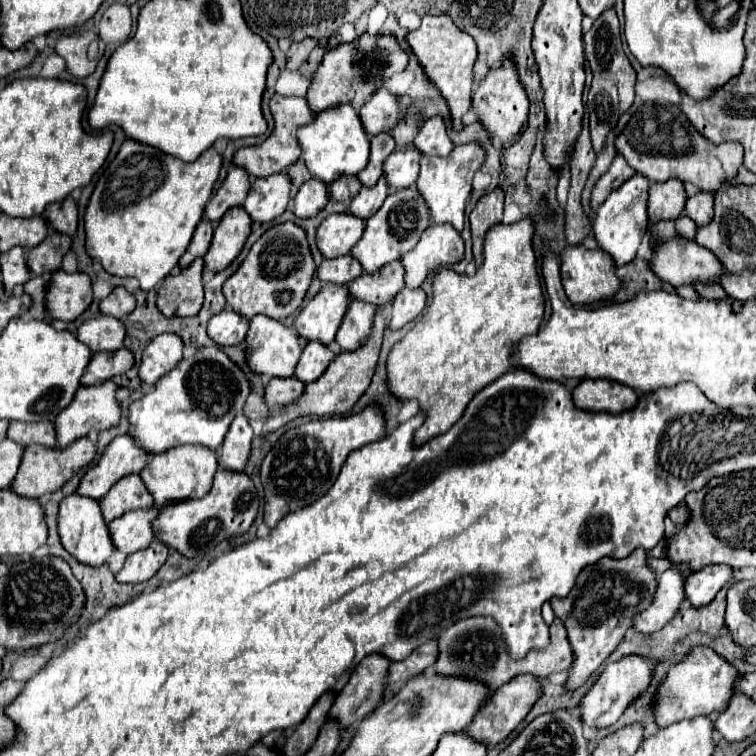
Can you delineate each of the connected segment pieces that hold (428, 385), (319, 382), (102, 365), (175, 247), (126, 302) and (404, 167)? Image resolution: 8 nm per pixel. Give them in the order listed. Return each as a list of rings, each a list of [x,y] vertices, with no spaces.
[[[535,216],[493,226],[485,236],[483,264],[473,276],[441,268],[433,280],[435,294],[427,314],[391,350],[389,390],[405,400],[417,398],[427,410],[425,424],[415,432],[417,444],[447,432],[463,416],[471,398],[511,368],[511,356],[521,338],[539,330],[545,298],[535,270],[535,226]]]
[[[377,310],[375,324],[373,324],[373,330],[371,330],[371,336],[367,338],[367,342],[361,348],[353,350],[353,352],[341,352],[329,364],[329,368],[323,372],[323,376],[319,376],[315,382],[305,386],[305,394],[297,404],[289,406],[285,412],[275,414],[275,416],[271,416],[267,420],[267,424],[263,428],[263,434],[269,434],[269,432],[277,430],[279,426],[287,424],[289,420],[293,420],[297,416],[303,416],[303,414],[321,414],[321,416],[323,414],[345,414],[359,400],[359,396],[367,390],[367,386],[371,382],[375,364],[377,364],[377,358],[379,358],[379,346],[381,346],[381,338],[383,338],[383,328],[385,328],[385,318]]]
[[[127,348],[93,354],[93,358],[91,358],[91,362],[89,362],[89,366],[87,366],[87,370],[85,370],[83,378],[81,378],[81,384],[91,386],[91,384],[99,384],[103,380],[121,376],[133,364],[135,364],[135,356]]]
[[[125,140],[115,160],[105,168],[85,212],[85,232],[87,232],[87,252],[91,258],[99,258],[103,270],[115,276],[131,276],[141,282],[143,290],[153,290],[157,282],[171,274],[179,258],[187,250],[197,222],[203,216],[205,204],[213,194],[213,186],[219,178],[223,166],[221,154],[211,148],[205,150],[195,162],[179,162],[153,146],[143,146],[143,142]]]
[[[117,286],[117,288],[113,288],[113,292],[101,302],[99,308],[101,308],[101,312],[107,314],[107,316],[115,316],[115,318],[123,320],[123,318],[127,318],[127,314],[131,314],[131,310],[135,308],[135,296],[133,296],[129,290]]]
[[[413,144],[395,150],[383,166],[383,172],[387,176],[389,182],[389,190],[395,192],[397,188],[407,188],[411,186],[417,176],[419,176],[419,160],[423,154],[419,154],[419,150],[415,150]]]

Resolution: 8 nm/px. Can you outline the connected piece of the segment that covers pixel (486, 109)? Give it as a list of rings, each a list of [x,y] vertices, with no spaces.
[[[507,62],[507,66],[501,66],[499,70],[489,70],[489,74],[481,82],[475,84],[473,110],[477,112],[483,126],[493,136],[497,136],[505,148],[511,146],[513,142],[517,142],[519,132],[523,130],[523,126],[527,122],[529,98],[527,98],[527,92],[523,92],[523,82],[519,82],[519,78],[515,78],[515,66],[511,66],[511,62]]]

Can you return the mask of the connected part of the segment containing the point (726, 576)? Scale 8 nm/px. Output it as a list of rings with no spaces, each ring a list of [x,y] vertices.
[[[715,564],[715,566],[707,566],[703,570],[697,570],[685,582],[687,600],[693,606],[705,606],[707,602],[711,602],[715,598],[715,594],[727,582],[731,582],[731,578],[733,578],[731,566],[723,566],[723,564]]]

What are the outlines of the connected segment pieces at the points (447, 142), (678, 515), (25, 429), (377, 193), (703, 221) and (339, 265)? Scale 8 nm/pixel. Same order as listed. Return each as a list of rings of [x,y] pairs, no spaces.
[[[439,114],[433,116],[433,118],[429,118],[429,120],[423,124],[423,128],[421,128],[421,132],[417,134],[417,138],[413,140],[413,144],[415,144],[423,154],[429,154],[429,156],[433,156],[433,154],[447,156],[447,154],[455,148],[453,140],[451,140],[449,134],[447,134],[445,120],[443,120],[443,116],[439,116]]]
[[[675,506],[667,513],[675,524],[684,525],[689,519],[689,509],[686,506]]]
[[[11,422],[7,430],[7,438],[15,440],[21,446],[43,444],[49,448],[57,446],[55,424],[53,422]]]
[[[379,180],[375,188],[373,186],[371,188],[369,186],[363,186],[359,190],[359,194],[353,198],[349,210],[353,214],[361,216],[361,218],[369,218],[369,216],[373,216],[379,210],[379,206],[385,202],[387,194],[389,194],[387,192],[387,184],[383,180]]]
[[[699,192],[691,196],[685,204],[685,214],[697,224],[697,226],[707,226],[713,218],[713,194],[709,192]]]
[[[351,254],[323,260],[317,270],[321,282],[333,282],[333,284],[349,284],[359,274],[363,274],[363,266],[359,266],[355,258],[351,258]]]

